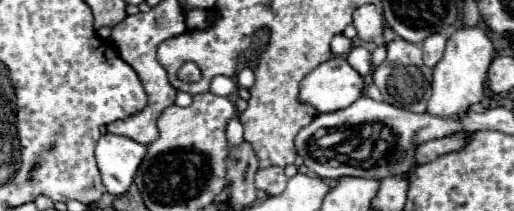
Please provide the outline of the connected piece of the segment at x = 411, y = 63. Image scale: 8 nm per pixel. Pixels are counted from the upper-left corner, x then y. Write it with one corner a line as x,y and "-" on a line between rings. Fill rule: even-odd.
397,37
387,47
387,59
373,71
373,83
379,87
387,103
409,109
413,113
425,113
425,105
431,97
431,67
423,63
419,45

